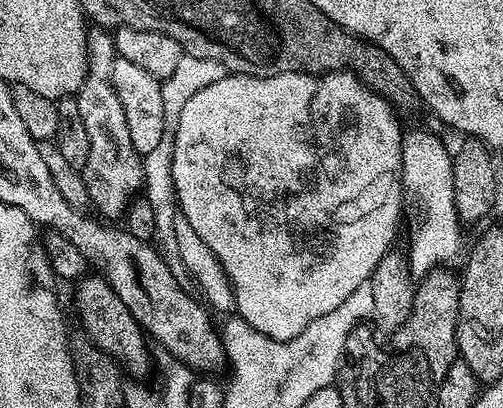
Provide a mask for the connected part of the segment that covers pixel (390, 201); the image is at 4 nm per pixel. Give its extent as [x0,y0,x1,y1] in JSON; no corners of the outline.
[173,70,404,340]

